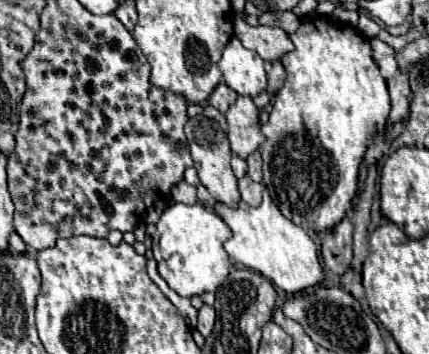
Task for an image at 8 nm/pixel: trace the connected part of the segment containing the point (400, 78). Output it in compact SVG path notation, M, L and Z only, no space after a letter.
M396 72L394 78L388 82L388 92L390 92L390 100L392 100L392 112L388 116L386 128L390 128L396 122L402 122L408 116L408 96L410 96L410 88L408 88L408 78L404 72Z

